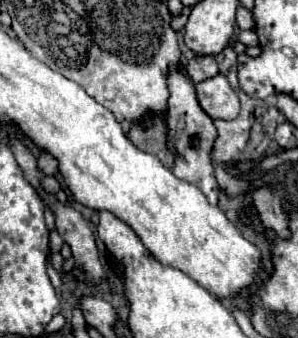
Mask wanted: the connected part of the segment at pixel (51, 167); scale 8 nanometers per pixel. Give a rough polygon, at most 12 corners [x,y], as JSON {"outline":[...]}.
{"outline":[[39,152],[39,168],[45,174],[57,174],[57,160]]}

